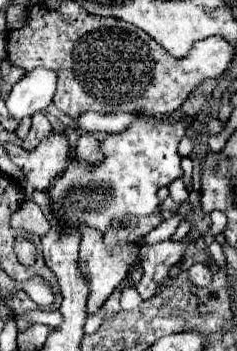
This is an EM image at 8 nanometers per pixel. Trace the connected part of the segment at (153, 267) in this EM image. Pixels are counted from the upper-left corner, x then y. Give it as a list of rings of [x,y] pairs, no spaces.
[[[191,228],[191,232],[181,240],[181,242],[159,242],[153,246],[143,246],[139,256],[141,256],[141,266],[145,270],[141,282],[137,284],[137,290],[141,294],[143,300],[149,300],[155,292],[155,288],[161,286],[161,282],[167,280],[169,276],[169,268],[177,262],[181,262],[185,258],[185,250],[191,242],[195,242],[197,238],[201,238],[203,234],[195,228]]]

